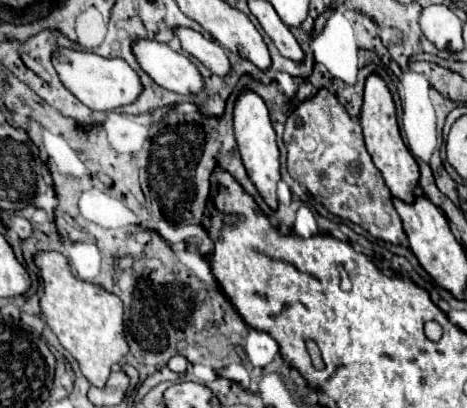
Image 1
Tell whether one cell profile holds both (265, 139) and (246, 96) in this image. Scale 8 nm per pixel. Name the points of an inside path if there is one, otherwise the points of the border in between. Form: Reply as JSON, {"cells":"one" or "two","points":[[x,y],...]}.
{"cells":"one","points":[[252,120]]}

